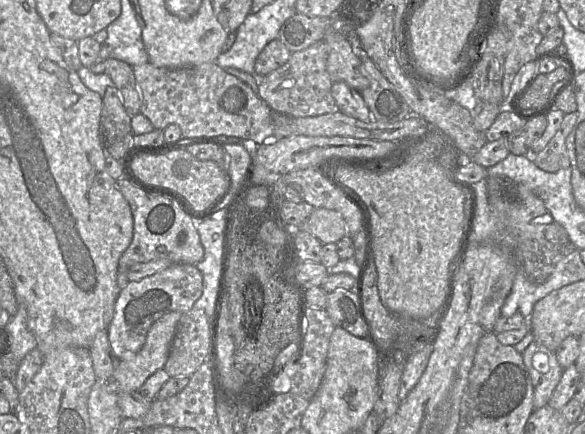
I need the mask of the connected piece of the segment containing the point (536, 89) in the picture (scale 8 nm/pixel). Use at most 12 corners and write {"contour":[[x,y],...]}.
{"contour":[[562,67],[539,74],[520,99],[523,115],[544,111],[556,86],[568,78]]}

